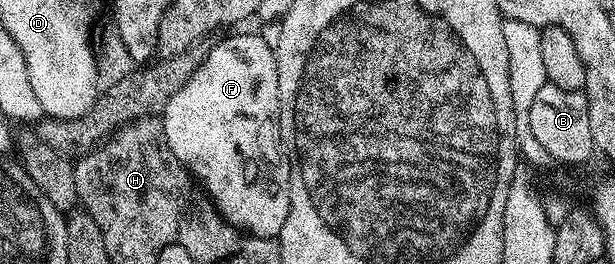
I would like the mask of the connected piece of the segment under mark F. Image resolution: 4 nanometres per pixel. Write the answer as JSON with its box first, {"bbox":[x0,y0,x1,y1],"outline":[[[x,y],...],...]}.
{"bbox":[162,35,290,239],"outline":[[[232,35],[229,39],[215,40],[208,56],[198,65],[194,77],[190,77],[190,81],[186,81],[186,85],[182,85],[182,89],[178,89],[178,93],[174,93],[174,97],[170,97],[164,106],[162,121],[184,123],[180,139],[172,139],[168,148],[199,180],[227,223],[259,239],[279,236],[290,213],[290,173],[286,152],[280,141],[276,52],[269,40],[267,43],[260,35]]]}

